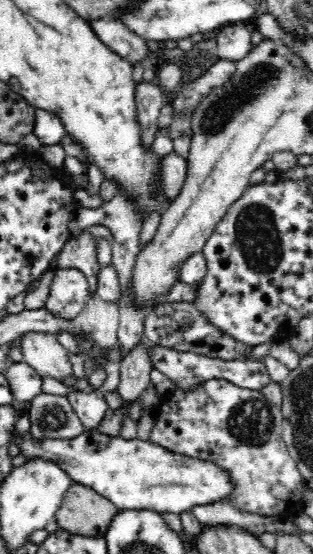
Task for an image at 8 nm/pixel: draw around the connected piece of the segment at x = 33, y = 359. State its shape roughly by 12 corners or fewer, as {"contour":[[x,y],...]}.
{"contour":[[30,331],[18,340],[23,361],[40,377],[73,375],[54,334]]}

